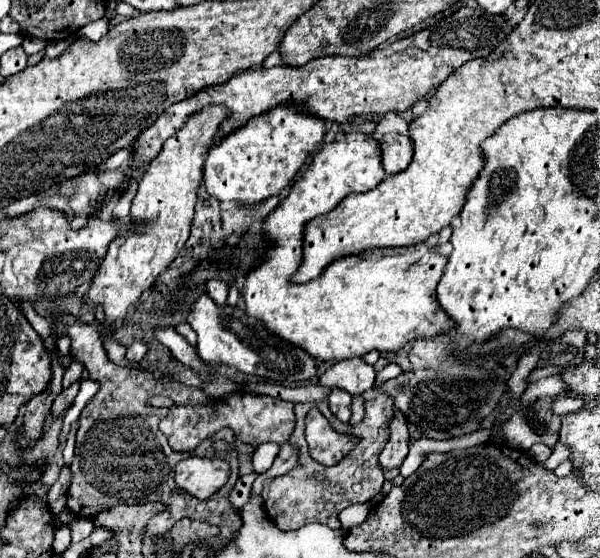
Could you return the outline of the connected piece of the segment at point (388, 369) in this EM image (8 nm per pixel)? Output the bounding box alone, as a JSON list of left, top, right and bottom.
[374,363,402,387]

